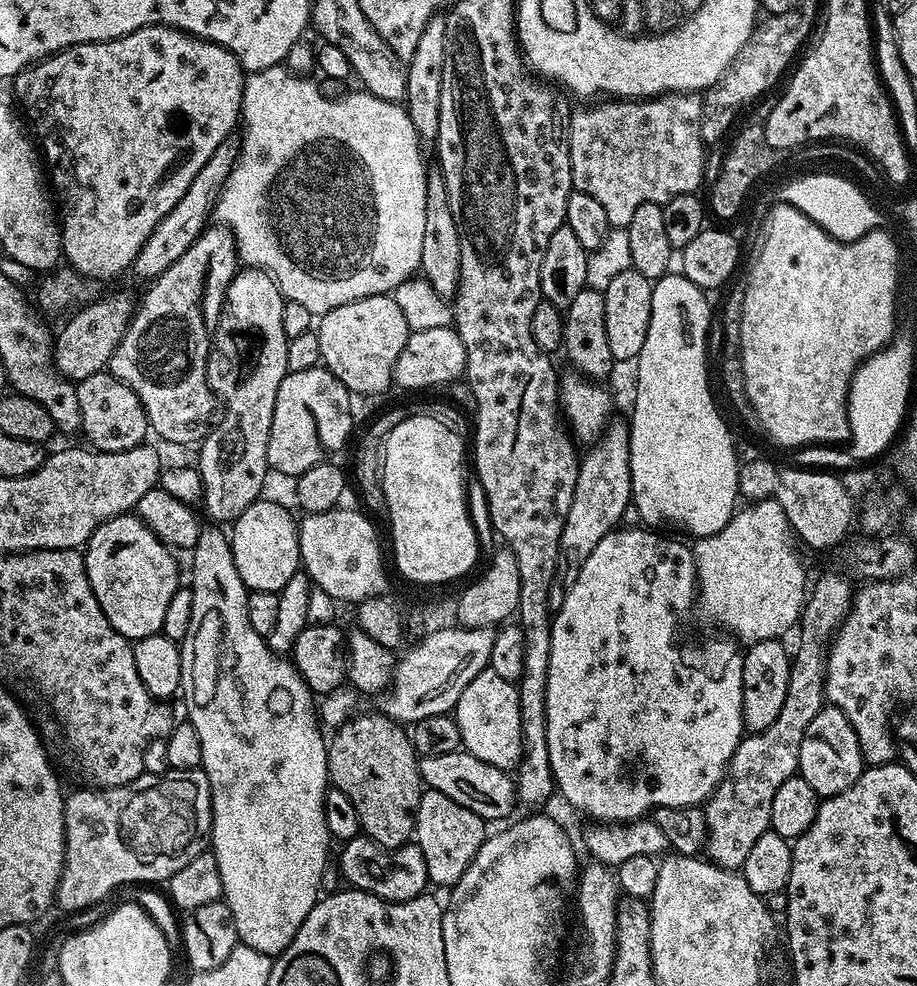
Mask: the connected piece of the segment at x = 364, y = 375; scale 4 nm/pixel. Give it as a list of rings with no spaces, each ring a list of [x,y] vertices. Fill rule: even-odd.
[[[392,294],[367,296],[330,310],[325,316],[319,317],[315,334],[323,367],[336,375],[348,387],[349,393],[369,398],[376,398],[379,392],[393,387],[398,354],[402,354],[410,343],[410,329],[406,316]]]

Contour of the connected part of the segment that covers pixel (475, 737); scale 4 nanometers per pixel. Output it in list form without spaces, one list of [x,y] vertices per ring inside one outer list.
[[[484,668],[470,686],[462,690],[454,709],[454,719],[463,751],[505,770],[515,769],[520,764],[526,752],[526,725],[520,721],[520,690],[513,681],[498,678],[492,668]]]

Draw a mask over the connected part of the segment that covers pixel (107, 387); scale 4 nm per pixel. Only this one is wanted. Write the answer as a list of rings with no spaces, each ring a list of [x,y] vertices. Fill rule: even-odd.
[[[107,371],[95,372],[93,376],[76,384],[78,410],[80,411],[80,428],[97,452],[125,452],[145,443],[149,435],[148,416],[144,413],[138,394]],[[92,443],[92,444],[91,444]]]

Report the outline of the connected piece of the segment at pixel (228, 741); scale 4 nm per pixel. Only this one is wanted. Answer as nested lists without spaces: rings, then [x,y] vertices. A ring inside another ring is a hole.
[[[201,527],[196,533],[196,544],[190,550],[192,556],[192,609],[190,610],[190,626],[186,630],[180,645],[180,686],[184,704],[188,707],[187,723],[198,730],[198,742],[202,742],[202,762],[210,794],[212,795],[212,831],[210,833],[210,851],[218,862],[218,874],[224,887],[222,899],[232,911],[232,921],[241,945],[253,948],[264,956],[275,958],[298,934],[302,922],[306,922],[306,914],[310,914],[316,901],[321,899],[320,883],[324,880],[324,867],[328,864],[328,840],[330,833],[324,817],[324,798],[328,794],[328,746],[326,736],[320,733],[321,721],[318,719],[318,708],[312,705],[314,693],[308,687],[295,663],[287,655],[279,656],[265,637],[258,635],[250,626],[250,618],[246,614],[246,602],[249,589],[244,587],[242,578],[234,566],[234,554],[229,537],[220,528]]]

